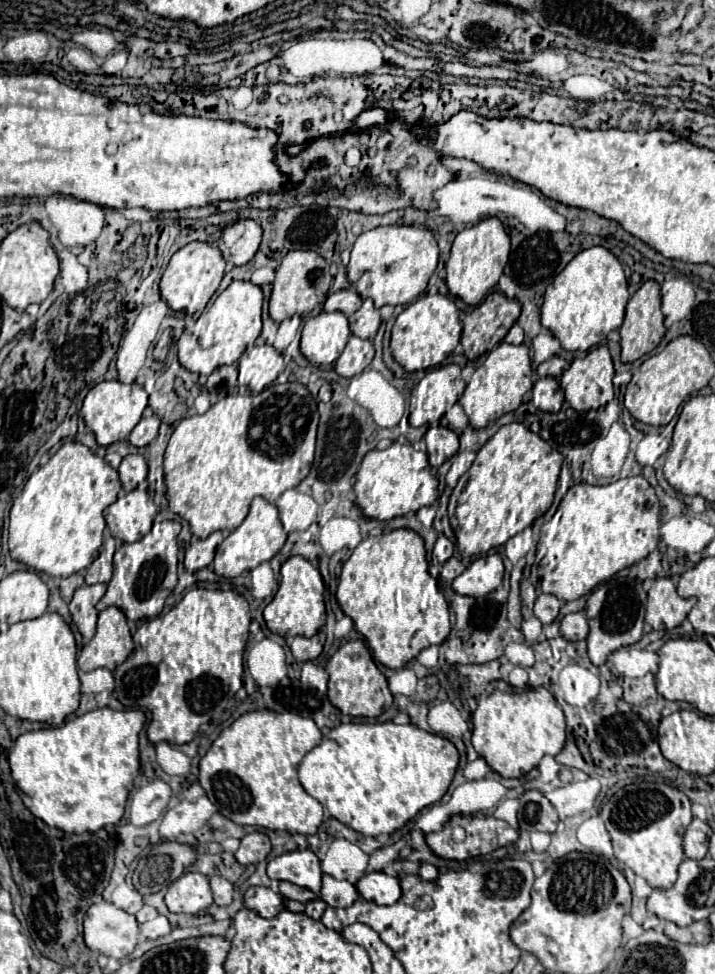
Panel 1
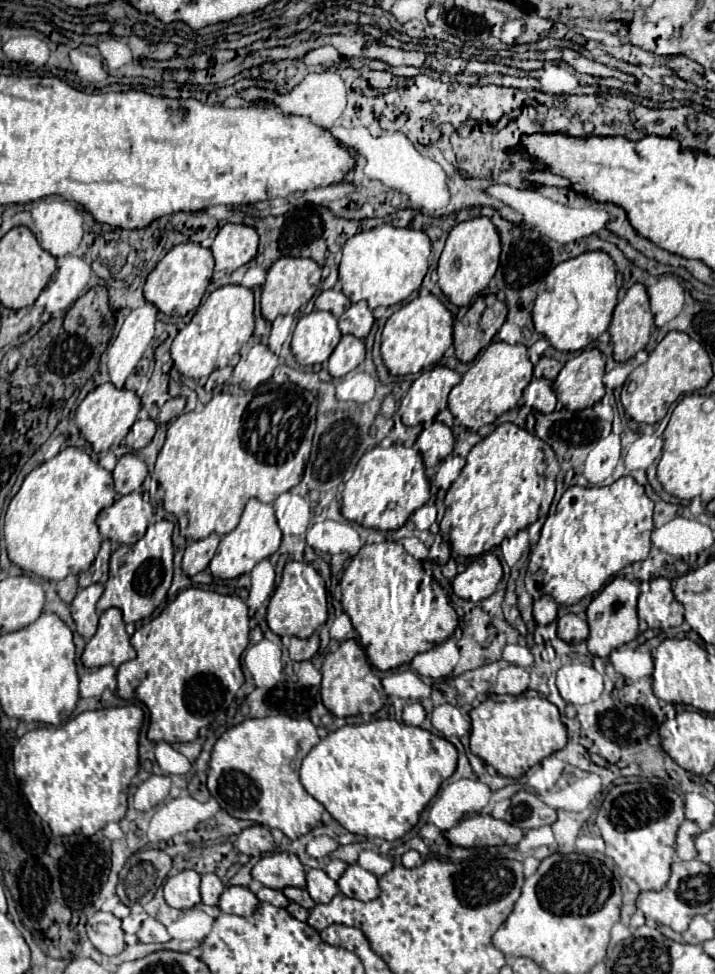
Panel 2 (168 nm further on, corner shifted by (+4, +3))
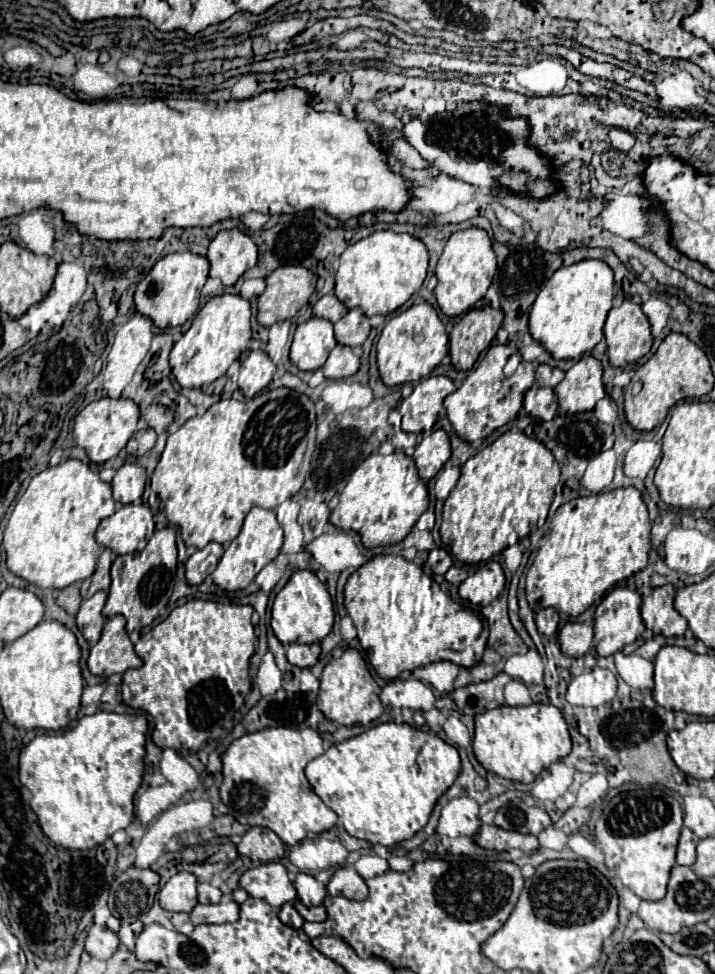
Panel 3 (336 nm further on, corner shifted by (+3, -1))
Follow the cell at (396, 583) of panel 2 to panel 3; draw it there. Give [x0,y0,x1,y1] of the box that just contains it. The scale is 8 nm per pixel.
[345,554,485,680]

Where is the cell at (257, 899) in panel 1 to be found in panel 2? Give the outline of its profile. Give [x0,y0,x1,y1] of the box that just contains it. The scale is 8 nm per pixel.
[220,886,260,916]

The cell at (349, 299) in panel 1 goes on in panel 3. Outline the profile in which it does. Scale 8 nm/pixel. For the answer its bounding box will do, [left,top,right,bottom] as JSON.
[313,294,345,322]

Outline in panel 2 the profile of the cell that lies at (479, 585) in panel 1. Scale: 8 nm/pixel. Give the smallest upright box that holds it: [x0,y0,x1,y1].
[452,552,502,600]

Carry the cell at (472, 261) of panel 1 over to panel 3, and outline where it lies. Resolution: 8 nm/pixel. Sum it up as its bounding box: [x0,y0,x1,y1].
[435,228,497,316]

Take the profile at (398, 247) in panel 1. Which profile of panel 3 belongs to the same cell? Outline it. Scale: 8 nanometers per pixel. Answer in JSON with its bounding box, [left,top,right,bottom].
[335,230,427,316]

